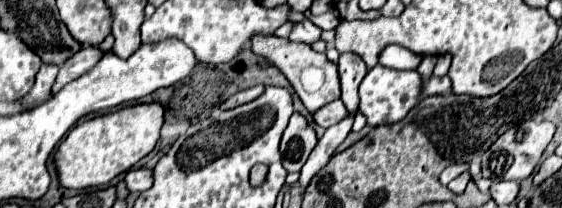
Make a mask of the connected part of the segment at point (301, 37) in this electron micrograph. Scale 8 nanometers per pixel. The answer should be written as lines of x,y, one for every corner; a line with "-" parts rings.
304,20
304,22
300,22
300,24
294,26
294,30
290,32
288,38
294,40
294,42
312,44
312,42
320,40
320,36
322,36
322,30
318,26
314,26
310,20

